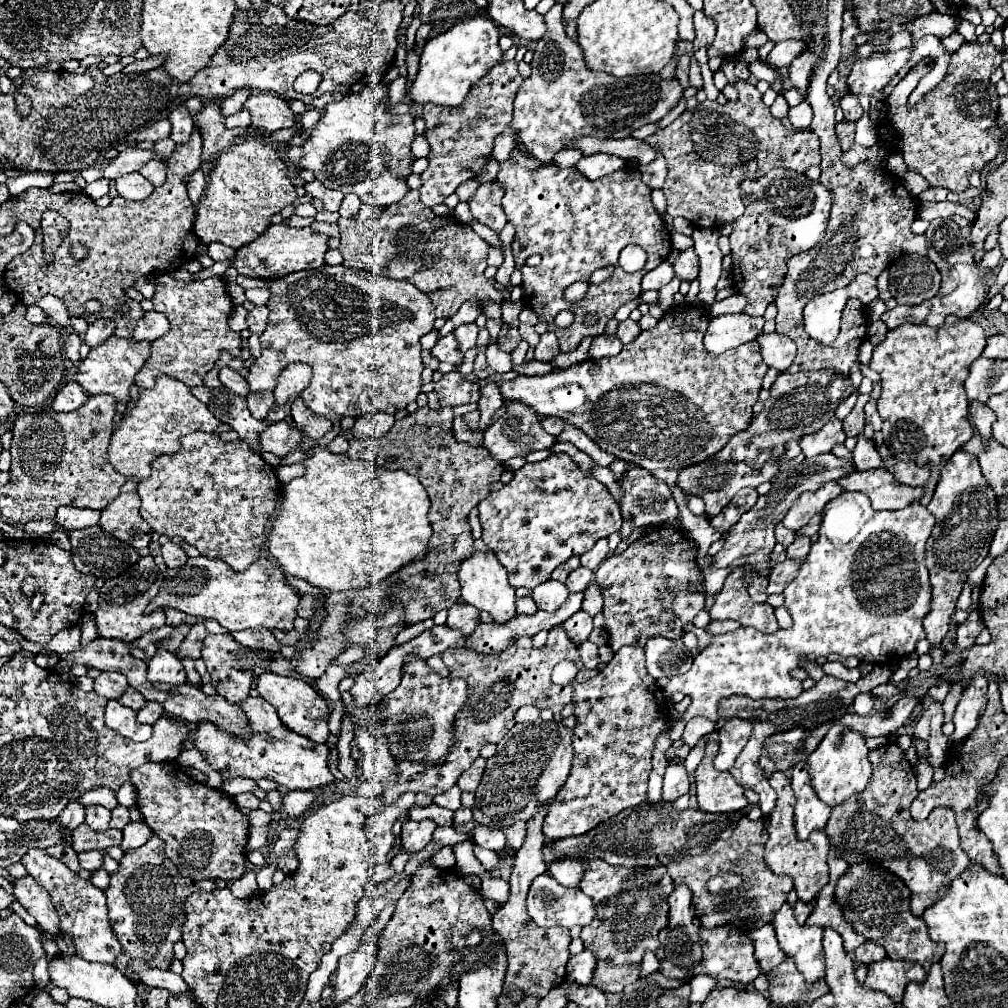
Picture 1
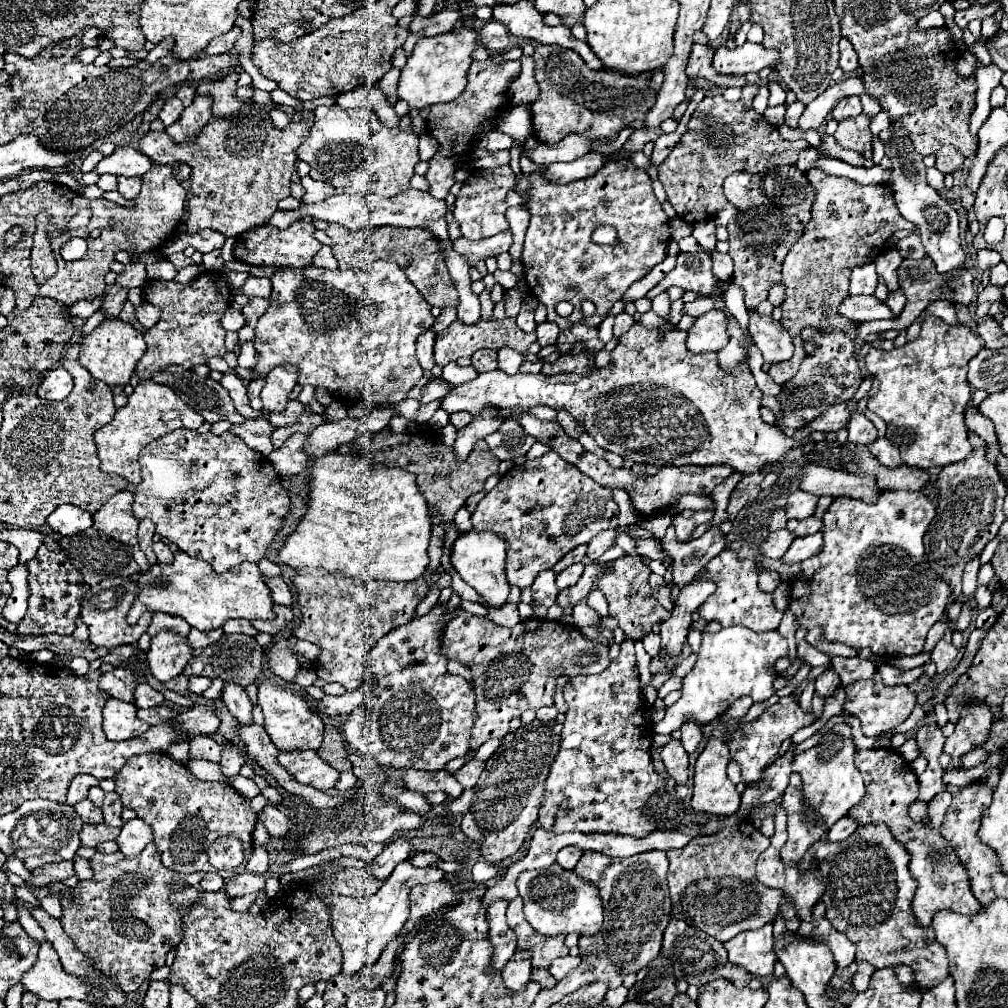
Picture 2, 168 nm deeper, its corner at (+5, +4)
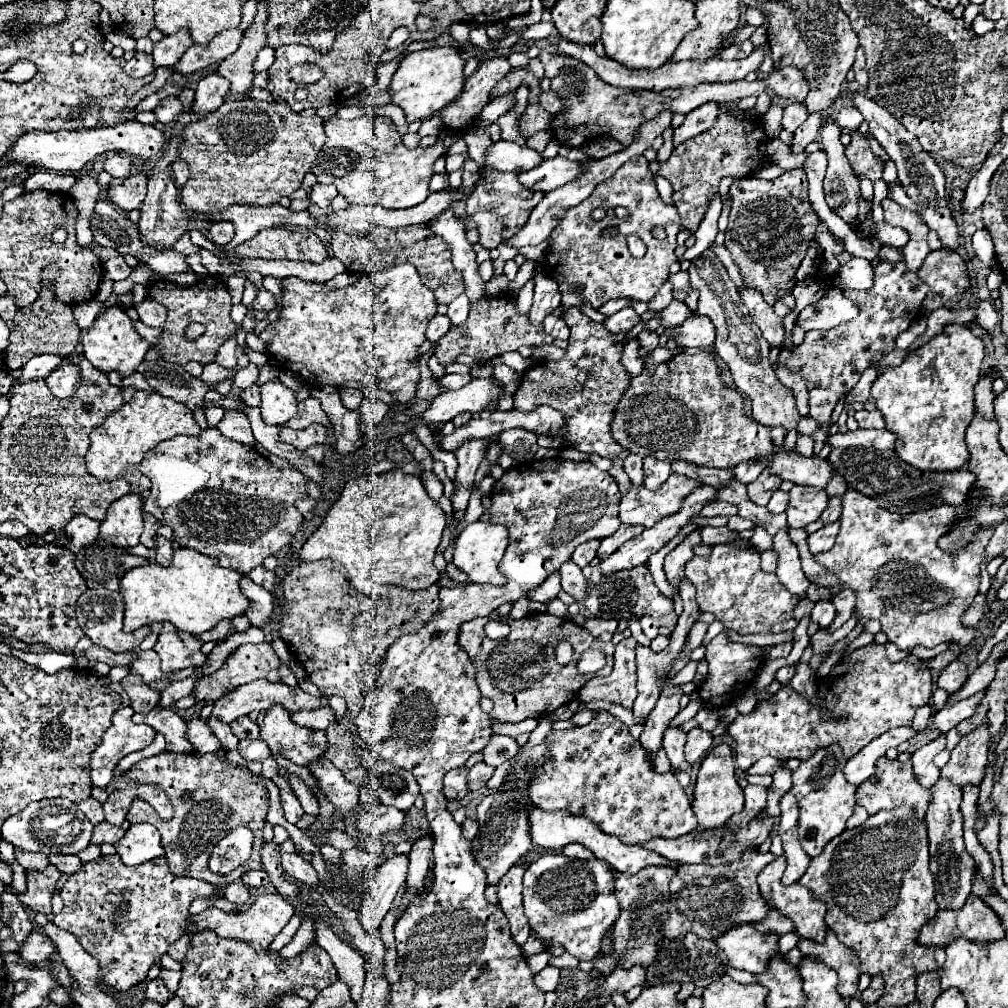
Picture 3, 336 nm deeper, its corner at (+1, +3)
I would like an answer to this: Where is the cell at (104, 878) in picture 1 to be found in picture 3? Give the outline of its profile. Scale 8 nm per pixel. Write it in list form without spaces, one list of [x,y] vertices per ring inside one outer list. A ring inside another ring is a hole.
[[[51,854],[49,862],[57,866],[63,874],[75,874],[81,868],[81,860],[77,856],[61,856],[61,854]]]

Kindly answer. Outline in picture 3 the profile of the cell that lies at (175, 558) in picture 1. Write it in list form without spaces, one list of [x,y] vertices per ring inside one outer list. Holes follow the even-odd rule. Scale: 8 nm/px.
[[[157,536],[155,542],[157,542],[157,546],[155,546],[155,562],[161,564],[161,566],[169,566],[171,564],[171,556],[173,556],[171,542],[165,540],[163,536]]]

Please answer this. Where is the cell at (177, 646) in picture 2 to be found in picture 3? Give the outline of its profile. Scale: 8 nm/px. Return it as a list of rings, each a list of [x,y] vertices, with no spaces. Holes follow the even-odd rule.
[[[163,622],[159,640],[155,644],[155,652],[161,658],[163,672],[177,672],[183,668],[203,666],[207,656],[201,652],[203,642],[187,632],[179,632],[173,624]]]

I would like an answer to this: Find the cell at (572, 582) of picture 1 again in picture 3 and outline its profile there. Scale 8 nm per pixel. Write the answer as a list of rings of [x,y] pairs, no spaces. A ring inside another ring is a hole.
[[[563,562],[561,568],[561,586],[565,592],[569,592],[577,602],[581,602],[585,598],[585,592],[587,592],[587,580],[585,576],[581,574],[581,568],[575,564],[575,562]]]

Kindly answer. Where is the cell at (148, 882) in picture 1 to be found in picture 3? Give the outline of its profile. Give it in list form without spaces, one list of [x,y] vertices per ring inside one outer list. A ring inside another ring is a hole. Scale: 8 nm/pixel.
[[[117,854],[99,856],[93,862],[83,864],[69,876],[61,888],[63,910],[55,916],[55,924],[71,932],[77,942],[99,962],[99,980],[119,992],[129,990],[147,978],[147,970],[161,960],[161,954],[189,928],[189,904],[195,898],[209,898],[217,892],[217,886],[195,878],[177,878],[169,872],[165,858],[153,858],[139,866],[125,866]]]

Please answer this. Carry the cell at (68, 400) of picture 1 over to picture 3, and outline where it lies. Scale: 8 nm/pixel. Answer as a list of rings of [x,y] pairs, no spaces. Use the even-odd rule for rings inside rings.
[[[65,362],[57,370],[53,370],[53,374],[49,374],[45,378],[45,382],[57,398],[69,398],[69,396],[75,394],[75,390],[81,384],[79,366],[71,364],[71,362]]]

